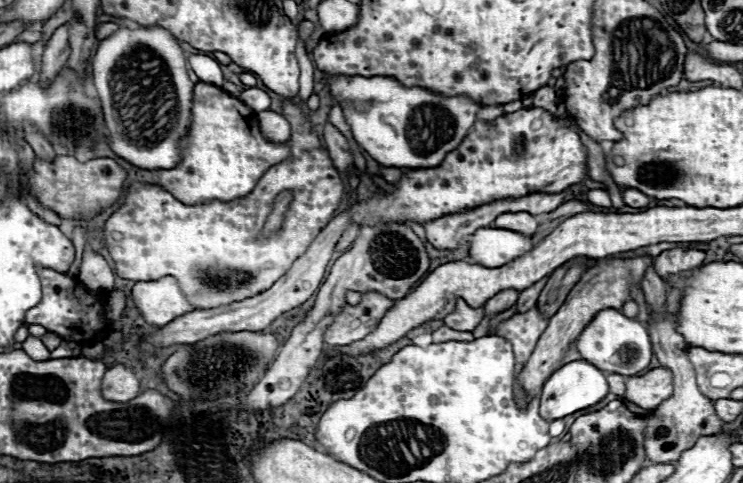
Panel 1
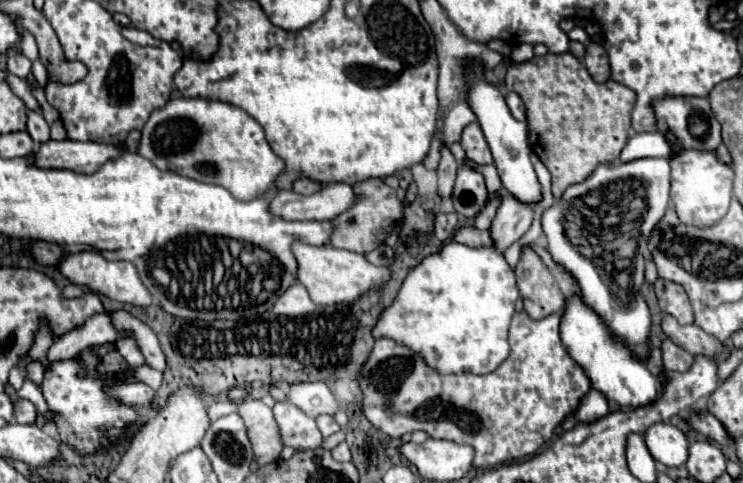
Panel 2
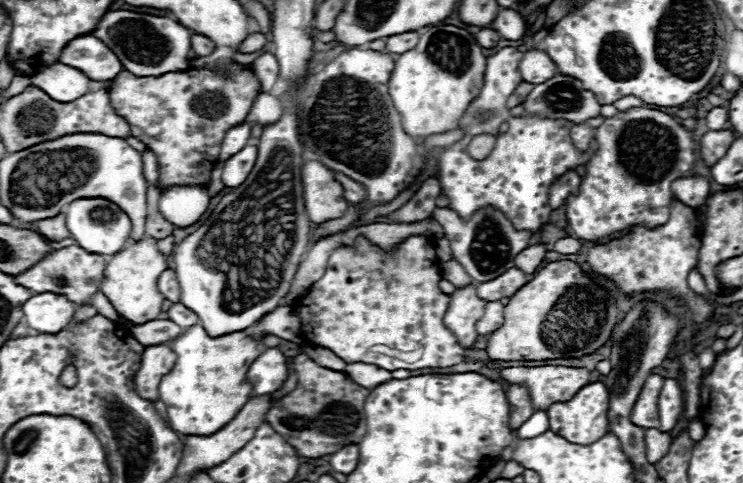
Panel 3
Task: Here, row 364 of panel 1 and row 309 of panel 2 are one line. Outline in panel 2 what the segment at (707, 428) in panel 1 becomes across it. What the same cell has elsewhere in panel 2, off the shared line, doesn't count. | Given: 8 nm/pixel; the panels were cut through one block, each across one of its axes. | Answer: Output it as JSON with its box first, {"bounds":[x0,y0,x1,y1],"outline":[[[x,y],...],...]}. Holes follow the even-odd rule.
{"bounds":[654,278,694,324],"outline":[[[656,278],[654,290],[656,290],[658,304],[660,304],[662,312],[672,314],[680,324],[692,324],[694,322],[694,312],[692,312],[690,300],[688,300],[688,296],[680,284]]]}

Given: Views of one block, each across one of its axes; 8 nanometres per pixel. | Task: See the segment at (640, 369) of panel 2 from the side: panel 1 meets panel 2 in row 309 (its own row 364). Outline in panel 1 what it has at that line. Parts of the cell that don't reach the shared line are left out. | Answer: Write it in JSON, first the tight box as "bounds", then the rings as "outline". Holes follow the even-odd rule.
{"bounds":[540,360,608,420],"outline":[[[574,360],[574,362],[564,364],[562,368],[558,368],[546,380],[542,396],[540,396],[540,416],[544,420],[558,420],[558,418],[564,418],[564,416],[578,412],[582,408],[594,406],[606,394],[608,394],[608,382],[606,382],[604,374],[586,360]]]}

